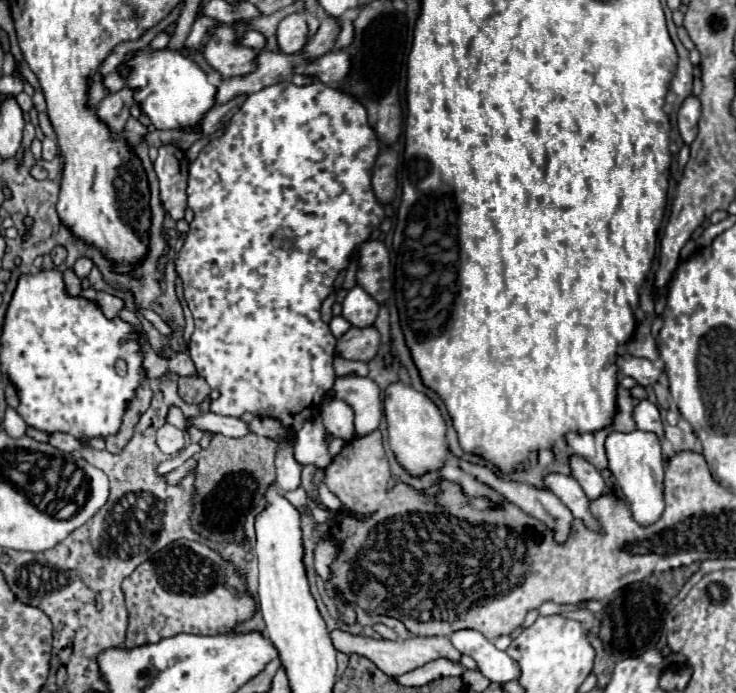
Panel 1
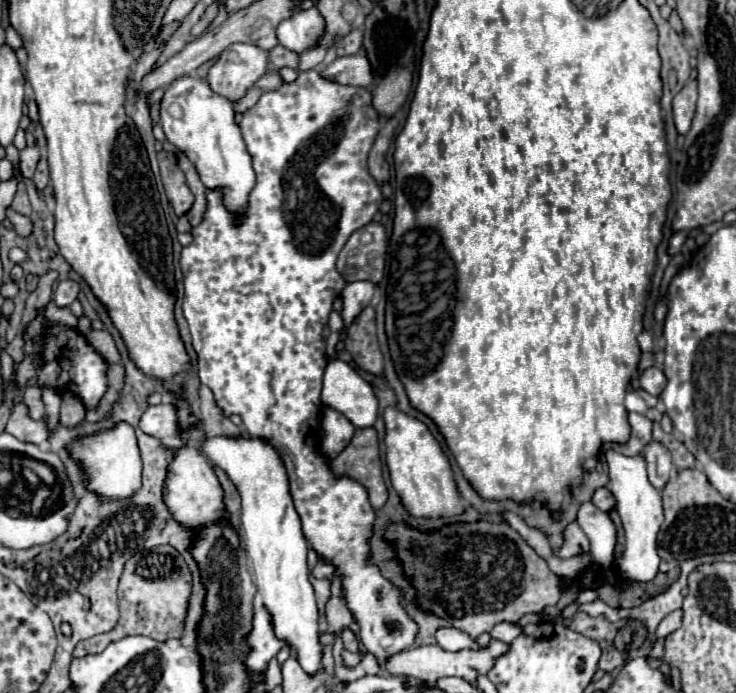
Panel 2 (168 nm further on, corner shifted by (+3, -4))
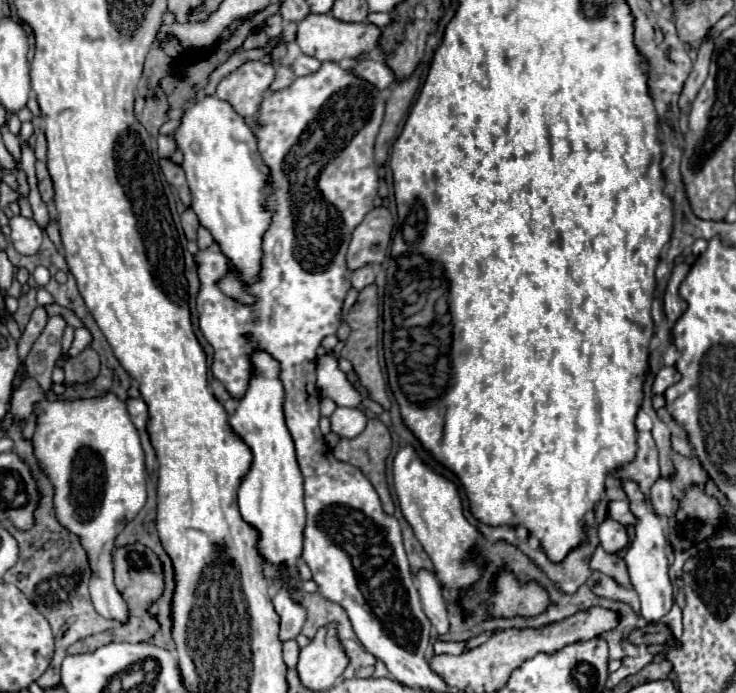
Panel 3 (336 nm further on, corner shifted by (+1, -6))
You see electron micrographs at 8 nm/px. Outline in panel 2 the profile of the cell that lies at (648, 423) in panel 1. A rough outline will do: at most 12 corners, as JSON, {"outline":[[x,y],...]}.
{"outline":[[654,441],[646,445],[648,481],[658,491],[674,469],[668,449]]}

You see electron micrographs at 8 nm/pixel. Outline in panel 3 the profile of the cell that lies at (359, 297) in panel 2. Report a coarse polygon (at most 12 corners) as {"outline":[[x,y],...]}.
{"outline":[[370,265],[352,273],[352,287],[362,291],[374,283],[374,269]]}

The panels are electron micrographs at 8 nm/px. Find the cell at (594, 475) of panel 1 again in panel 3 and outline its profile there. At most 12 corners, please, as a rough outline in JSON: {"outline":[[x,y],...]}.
{"outline":[[610,501],[608,515],[622,525],[634,525],[628,501]]}

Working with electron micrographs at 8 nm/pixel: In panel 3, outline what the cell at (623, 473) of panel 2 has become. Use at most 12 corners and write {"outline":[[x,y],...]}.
{"outline":[[632,479],[630,583],[650,623],[674,605],[664,521]]}

